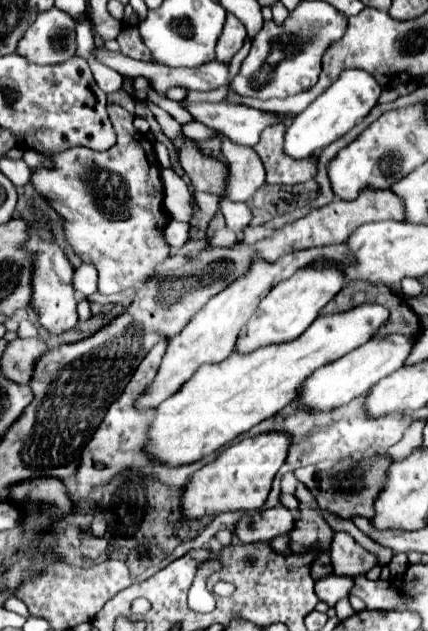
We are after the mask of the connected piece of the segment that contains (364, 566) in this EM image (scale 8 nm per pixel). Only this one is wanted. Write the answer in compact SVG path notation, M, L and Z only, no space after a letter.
M335 532L331 542L331 564L339 576L367 574L373 566L379 566L379 558L367 548L359 546L347 532Z

